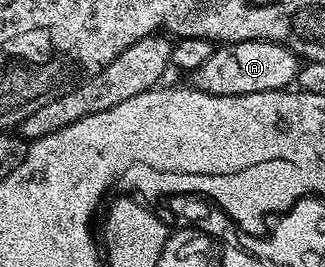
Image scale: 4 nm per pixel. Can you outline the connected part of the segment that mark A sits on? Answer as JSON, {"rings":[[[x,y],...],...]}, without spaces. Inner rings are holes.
{"rings":[[[229,42],[217,45],[210,60],[202,68],[191,71],[190,82],[195,89],[214,96],[246,96],[291,87],[301,65],[293,50],[277,42]]]}

